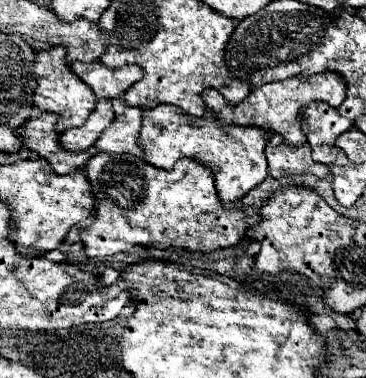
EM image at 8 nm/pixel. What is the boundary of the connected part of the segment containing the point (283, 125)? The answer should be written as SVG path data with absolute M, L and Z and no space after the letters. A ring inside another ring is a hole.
M320 72L314 76L294 76L290 80L258 86L250 92L246 100L242 100L236 106L226 104L226 98L220 92L214 92L214 88L206 88L206 92L202 92L202 98L206 106L214 110L216 116L224 124L240 124L240 126L254 124L254 126L268 128L268 130L282 134L294 146L302 146L306 142L306 134L302 132L302 126L300 126L302 108L314 100L328 102L334 108L338 108L346 100L346 82L342 80L342 76L338 76L338 72Z

